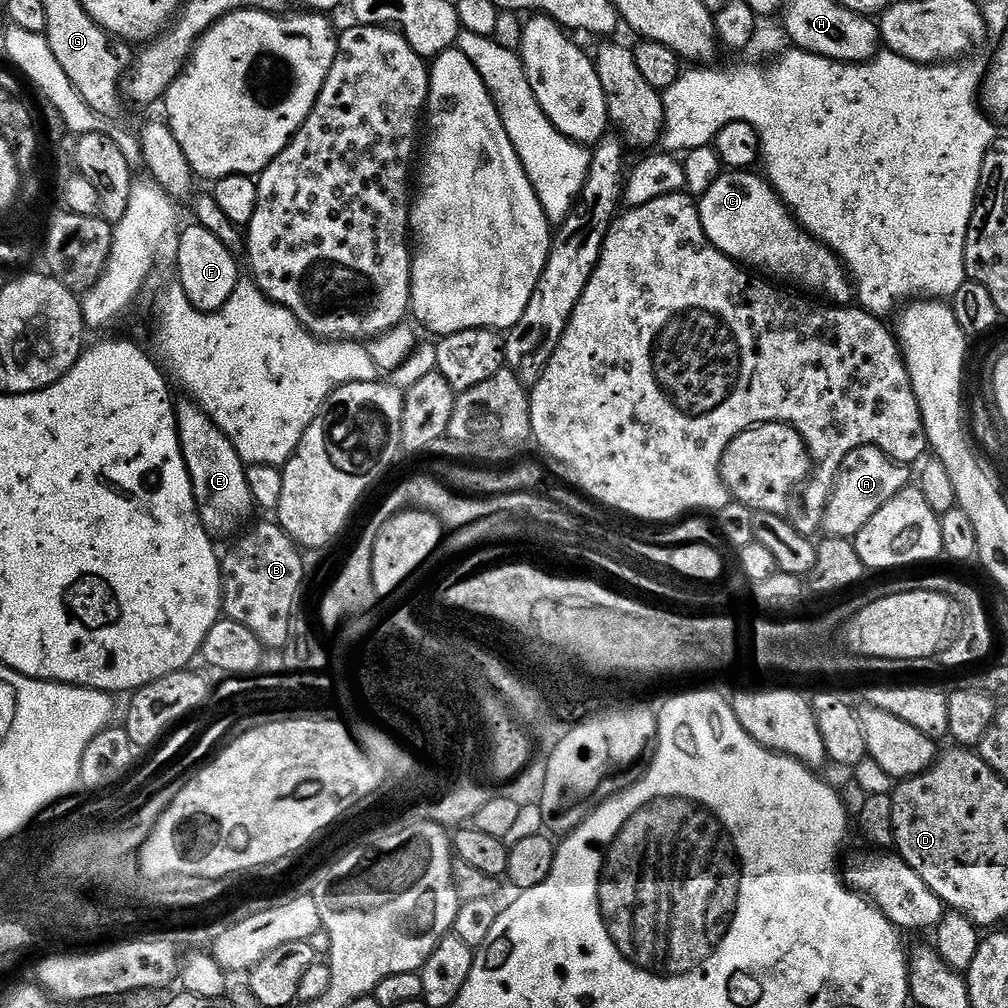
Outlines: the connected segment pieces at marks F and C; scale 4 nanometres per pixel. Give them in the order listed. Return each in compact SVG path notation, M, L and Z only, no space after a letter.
M189 223L179 233L174 249L176 256L176 272L178 283L190 301L199 312L217 312L234 294L234 290L242 279L237 253L232 252L210 230L201 224Z
M725 171L699 197L700 221L708 241L737 264L777 285L827 298L836 306L847 305L853 299L854 288L839 256L805 232L767 179L754 173Z

